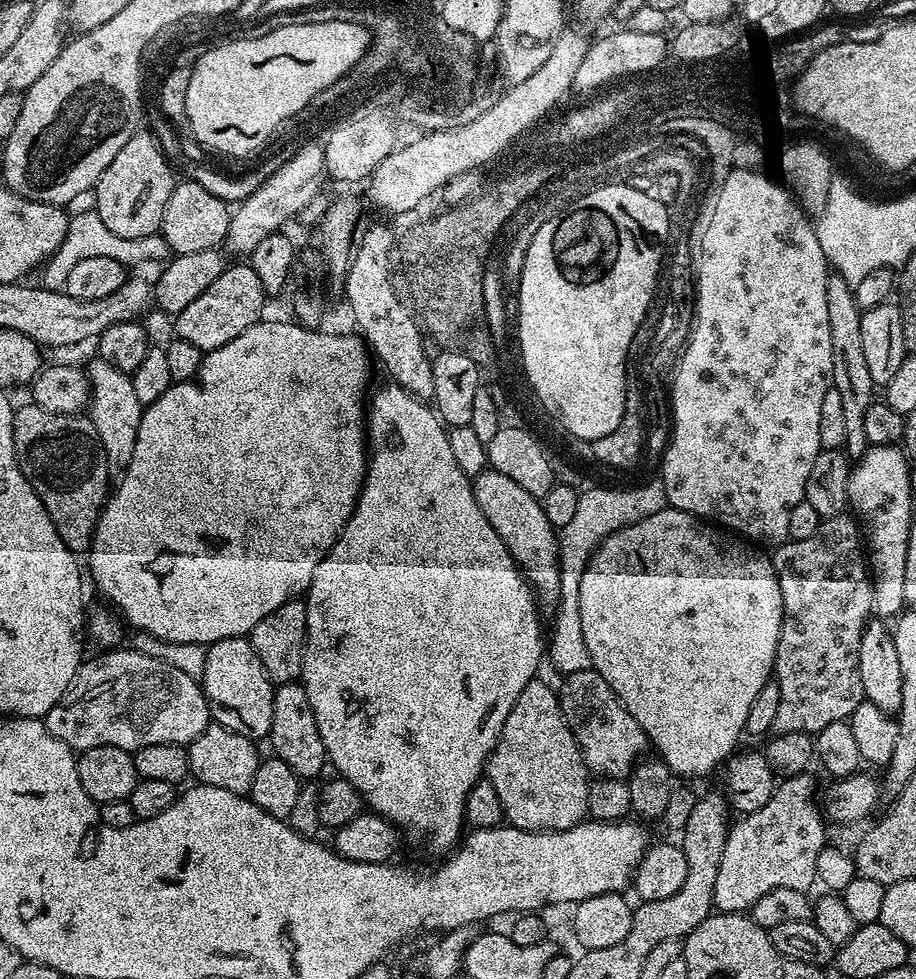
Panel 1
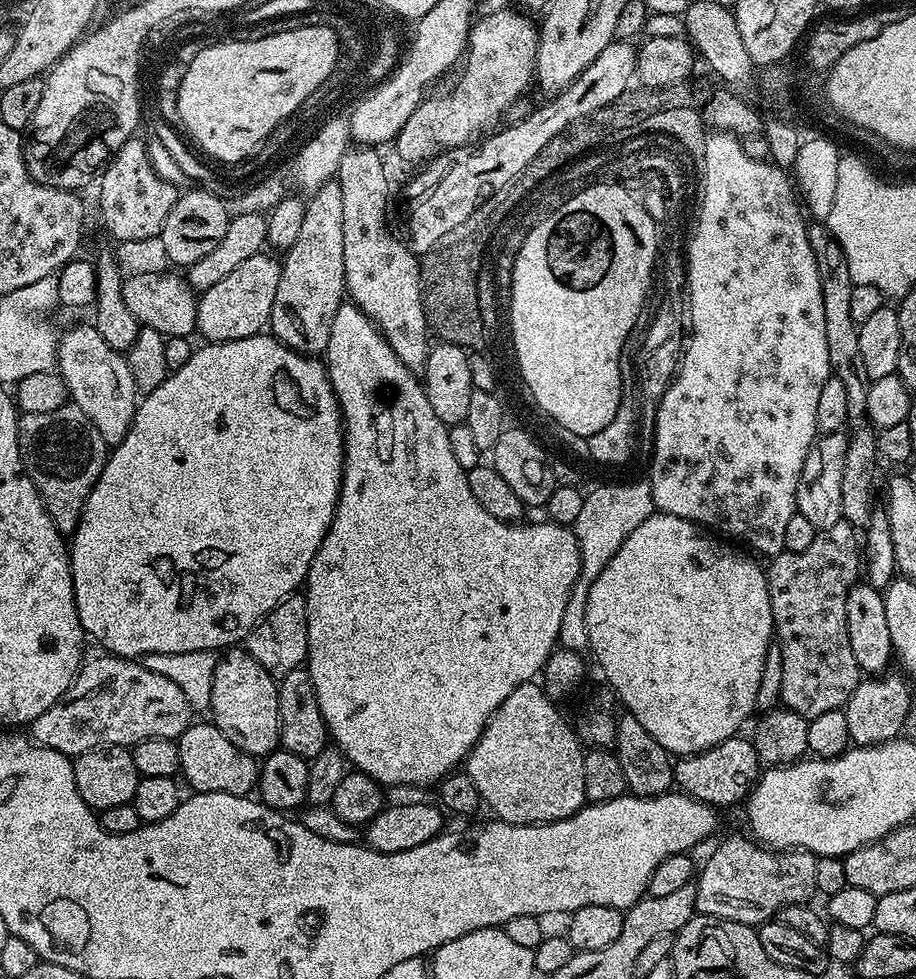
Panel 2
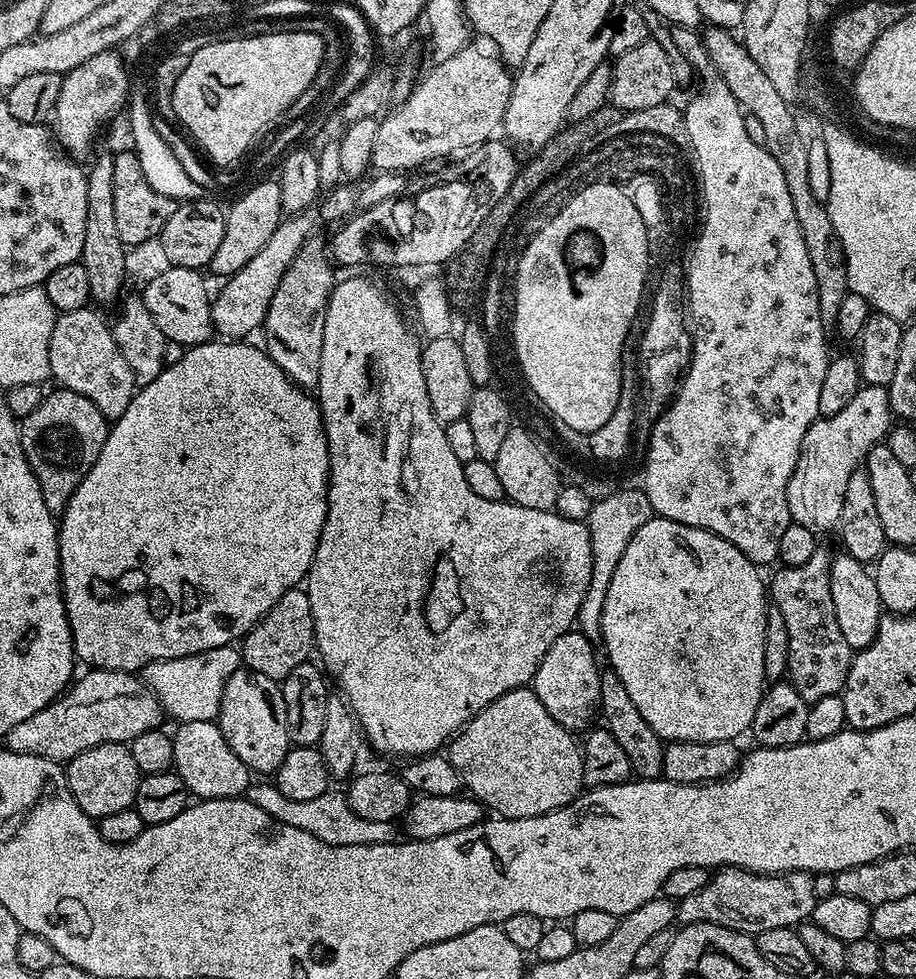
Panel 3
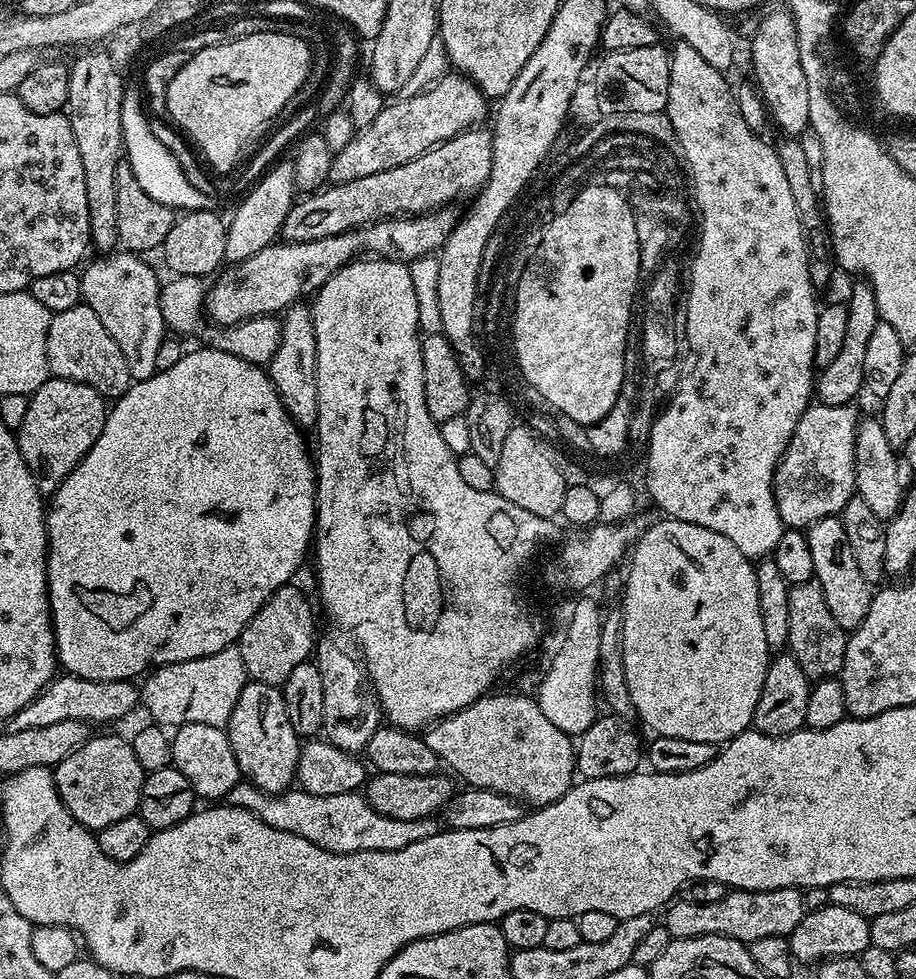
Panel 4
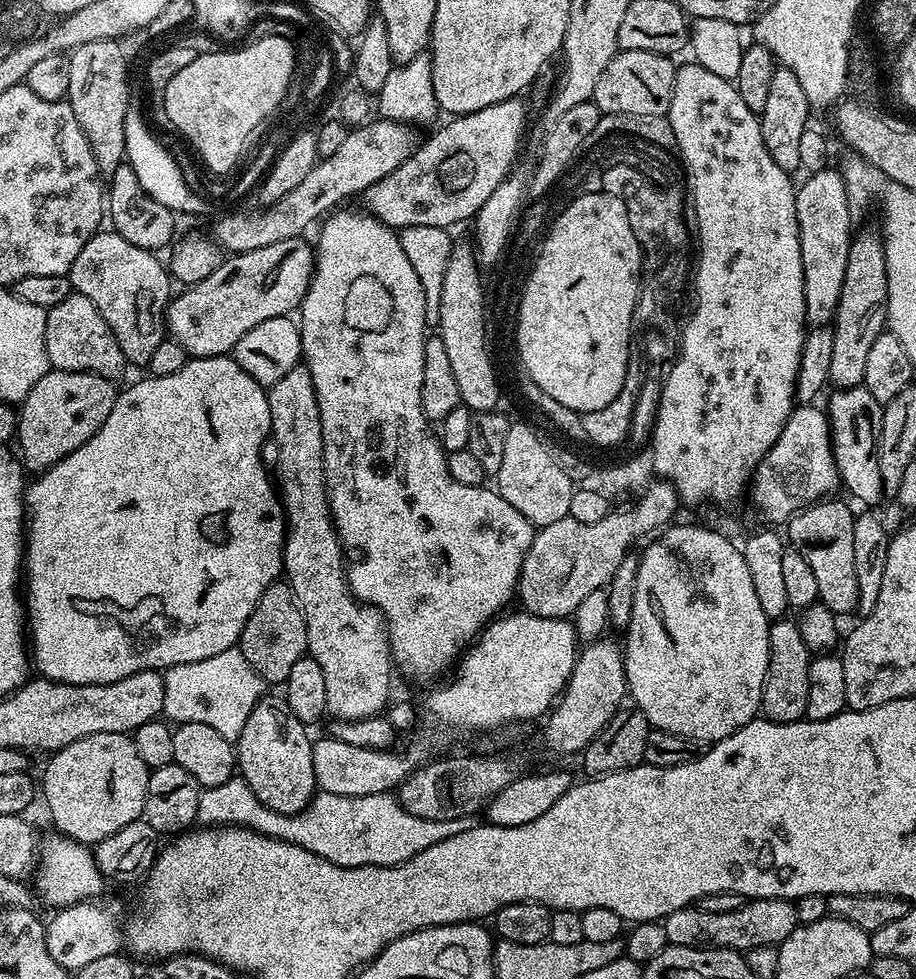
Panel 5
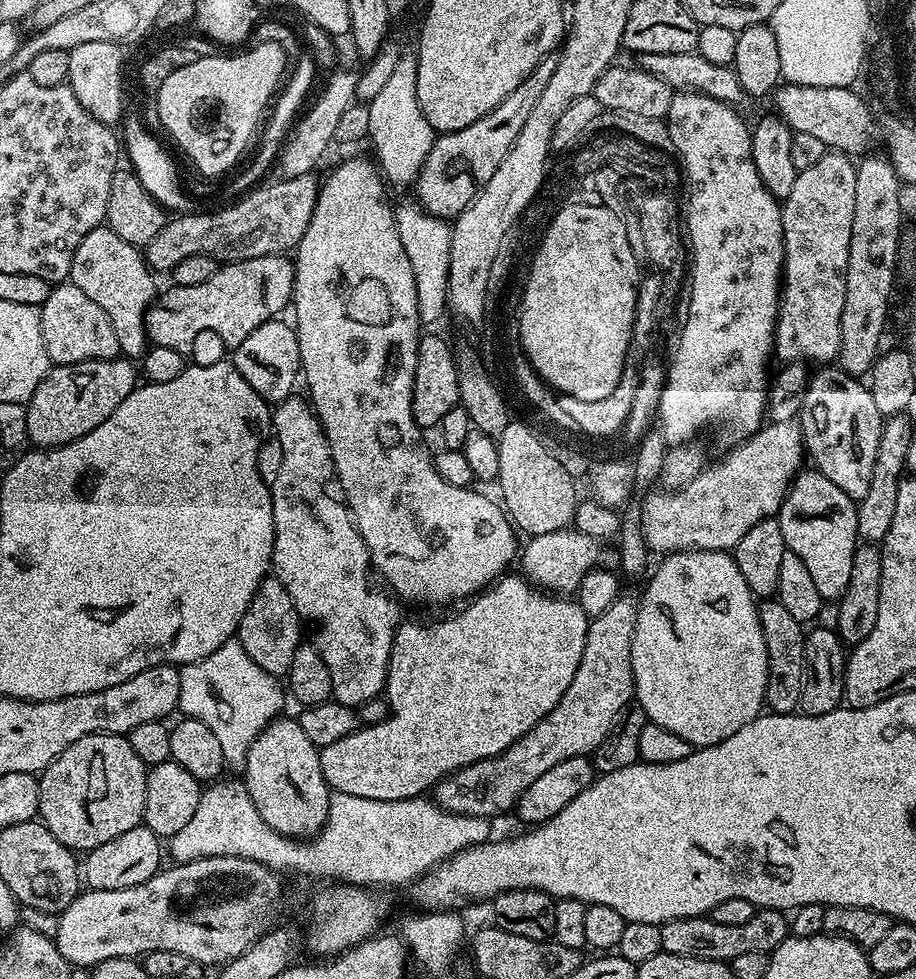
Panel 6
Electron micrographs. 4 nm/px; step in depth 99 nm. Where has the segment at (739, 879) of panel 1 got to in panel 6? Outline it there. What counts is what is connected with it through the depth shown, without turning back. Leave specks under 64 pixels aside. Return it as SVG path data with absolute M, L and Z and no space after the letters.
M761 908L750 918L750 922L745 922L743 926L718 926L708 916L691 916L690 918L678 918L660 925L662 930L662 946L664 951L679 956L693 956L703 960L722 960L731 962L738 958L738 954L767 952L771 954L773 950L787 940L790 935L790 920L783 911L774 908Z

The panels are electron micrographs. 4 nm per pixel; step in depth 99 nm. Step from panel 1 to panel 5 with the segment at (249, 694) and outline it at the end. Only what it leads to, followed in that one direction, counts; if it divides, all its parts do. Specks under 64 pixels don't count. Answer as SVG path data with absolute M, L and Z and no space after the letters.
M265 694L260 697L260 701L250 710L250 716L246 718L246 724L242 726L242 734L235 740L236 749L236 767L239 775L254 790L254 794L270 810L278 814L294 814L301 812L303 808L308 807L318 789L316 779L314 778L314 758L312 757L313 737L308 737L309 729L284 703L279 695L271 696Z

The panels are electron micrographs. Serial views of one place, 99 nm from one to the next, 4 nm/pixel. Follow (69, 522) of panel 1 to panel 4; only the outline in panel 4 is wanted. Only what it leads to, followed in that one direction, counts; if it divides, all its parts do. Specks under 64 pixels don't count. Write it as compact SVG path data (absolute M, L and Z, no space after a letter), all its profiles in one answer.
M49 378L28 396L26 418L16 432L22 458L41 496L48 498L86 458L90 446L98 442L108 417L109 405L98 390L73 380Z

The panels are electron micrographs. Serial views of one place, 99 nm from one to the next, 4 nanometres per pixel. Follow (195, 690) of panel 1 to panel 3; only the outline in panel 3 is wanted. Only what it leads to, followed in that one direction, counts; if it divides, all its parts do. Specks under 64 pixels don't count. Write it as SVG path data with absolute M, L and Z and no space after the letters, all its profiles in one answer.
M92 668L88 670L88 673L86 673L80 681L79 680L80 677L67 689L67 691L57 696L51 704L48 704L42 710L38 710L38 714L26 718L26 722L18 722L18 726L14 726L9 730L6 737L6 747L10 750L14 750L18 754L34 754L35 756L41 756L47 760L67 762L73 760L78 754L82 754L82 750L90 750L94 746L102 746L103 744L128 744L134 738L138 738L138 734L146 734L150 730L161 727L162 722L160 722L160 719L165 719L166 713L164 709L161 708L156 695L149 690L147 684L144 683L139 675L130 672L115 672L114 670L106 670L105 668Z

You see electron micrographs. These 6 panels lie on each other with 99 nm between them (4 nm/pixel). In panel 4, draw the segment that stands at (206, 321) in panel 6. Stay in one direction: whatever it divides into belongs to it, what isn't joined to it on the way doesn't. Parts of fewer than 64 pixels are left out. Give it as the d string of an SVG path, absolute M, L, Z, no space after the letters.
M445 206L434 212L421 212L418 216L392 216L389 220L375 220L372 224L310 242L273 242L242 262L228 264L215 277L216 285L213 288L211 285L206 292L207 315L211 323L227 326L253 320L255 316L283 313L293 304L319 292L333 274L351 264L358 254L411 262L439 253L456 225L456 210Z

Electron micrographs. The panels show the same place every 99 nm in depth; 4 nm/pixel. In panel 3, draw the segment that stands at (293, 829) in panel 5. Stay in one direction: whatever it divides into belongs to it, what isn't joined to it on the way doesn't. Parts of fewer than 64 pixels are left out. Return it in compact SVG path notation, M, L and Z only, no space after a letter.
M275 783L260 784L249 787L247 799L256 804L266 814L270 814L278 822L286 826L298 826L298 830L306 830L306 834L314 834L322 842L330 846L366 846L367 844L386 844L393 839L392 824L386 822L369 822L350 810L347 795L343 791L329 790L318 794L318 798L309 798L306 802L298 802L294 798L286 798L282 790L276 788Z

